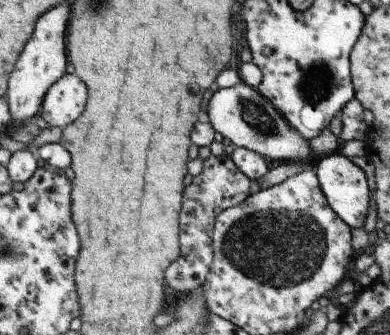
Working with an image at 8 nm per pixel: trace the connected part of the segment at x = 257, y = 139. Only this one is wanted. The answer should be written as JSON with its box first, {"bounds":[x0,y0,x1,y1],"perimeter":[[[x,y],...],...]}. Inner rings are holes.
{"bounds":[205,82,309,165],"perimeter":[[[243,82],[235,86],[217,88],[207,102],[205,116],[211,128],[221,134],[222,138],[227,138],[236,147],[243,147],[257,153],[270,165],[303,163],[309,158],[308,140],[289,126],[289,123],[264,96]]]}

